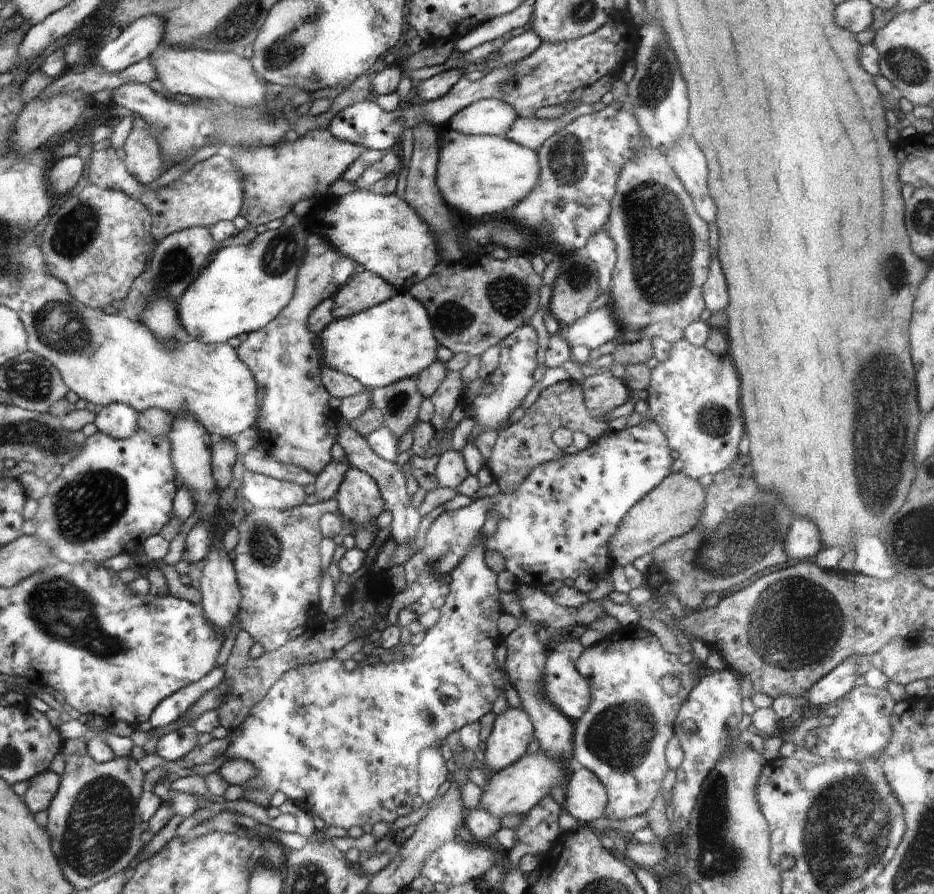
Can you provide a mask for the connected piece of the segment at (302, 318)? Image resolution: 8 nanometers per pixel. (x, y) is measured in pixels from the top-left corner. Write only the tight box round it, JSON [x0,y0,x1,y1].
[237,233,357,475]

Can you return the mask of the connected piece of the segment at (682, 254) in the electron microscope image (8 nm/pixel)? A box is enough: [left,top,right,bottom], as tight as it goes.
[605,132,710,342]

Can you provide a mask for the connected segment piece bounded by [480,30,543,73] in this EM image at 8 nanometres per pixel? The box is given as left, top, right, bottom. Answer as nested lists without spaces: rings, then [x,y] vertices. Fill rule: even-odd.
[[[526,30],[524,34],[517,35],[511,40],[508,40],[505,46],[502,46],[501,50],[495,51],[490,56],[489,62],[480,68],[487,73],[501,65],[513,65],[522,58],[532,54],[532,52],[535,52],[542,42],[541,37],[536,32]]]

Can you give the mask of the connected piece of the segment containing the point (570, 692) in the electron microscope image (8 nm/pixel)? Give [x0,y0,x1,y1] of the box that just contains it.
[544,640,590,722]

